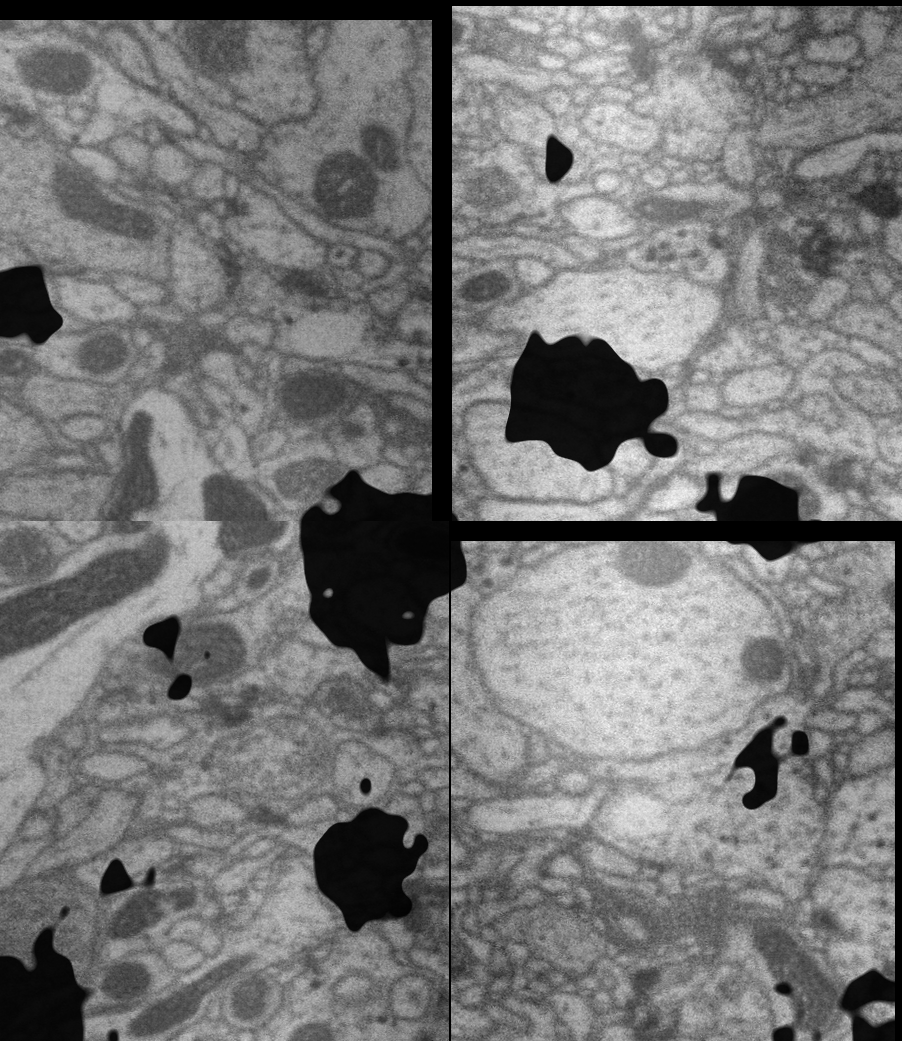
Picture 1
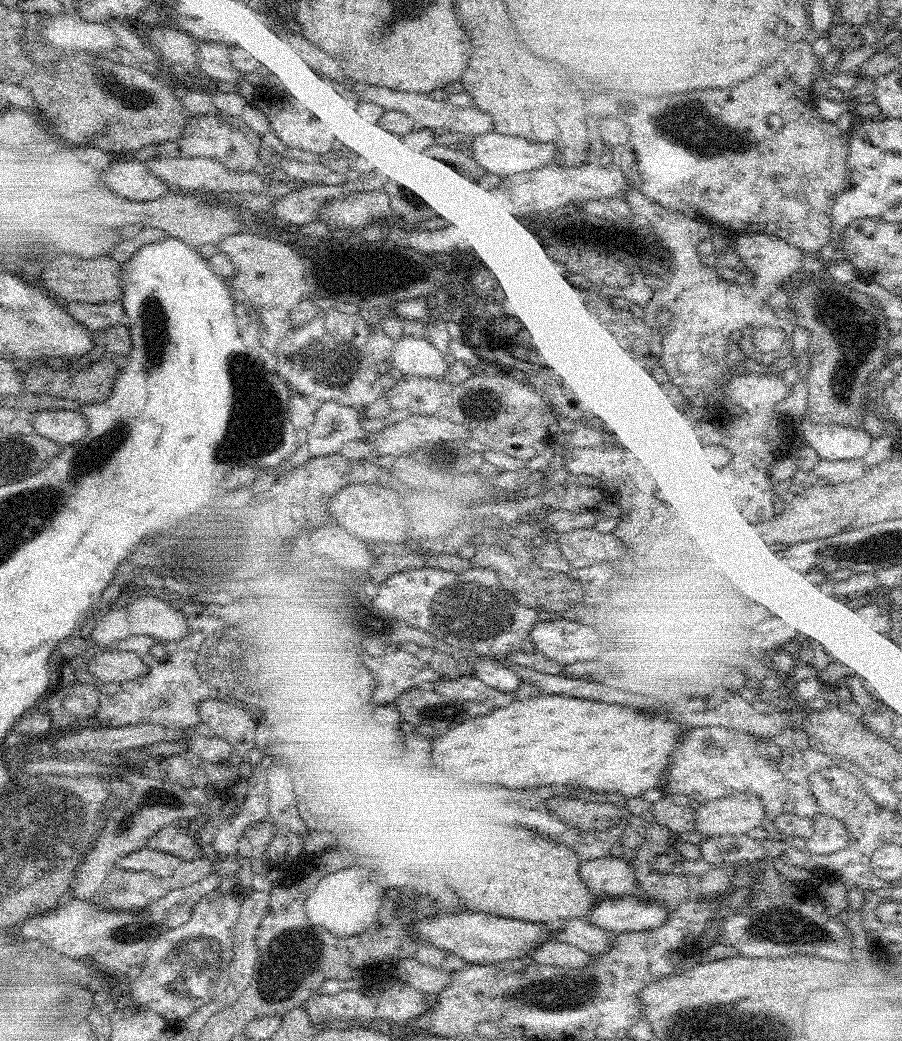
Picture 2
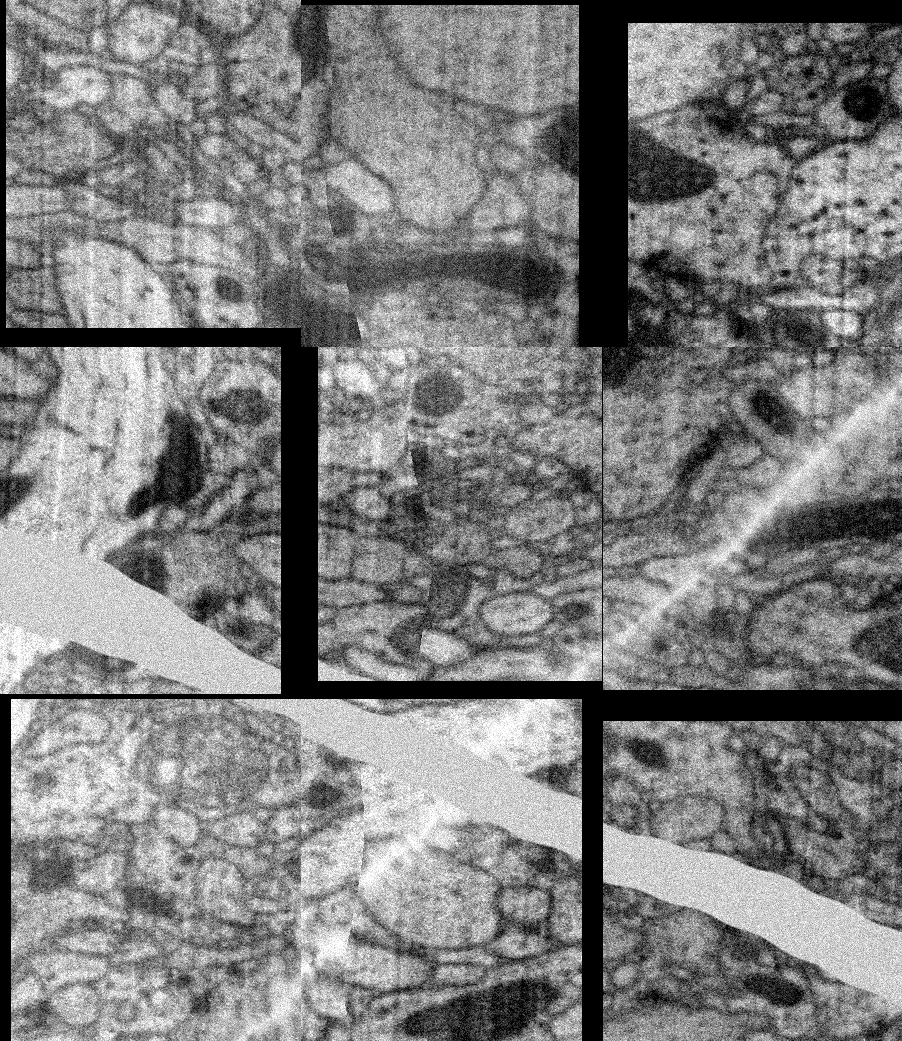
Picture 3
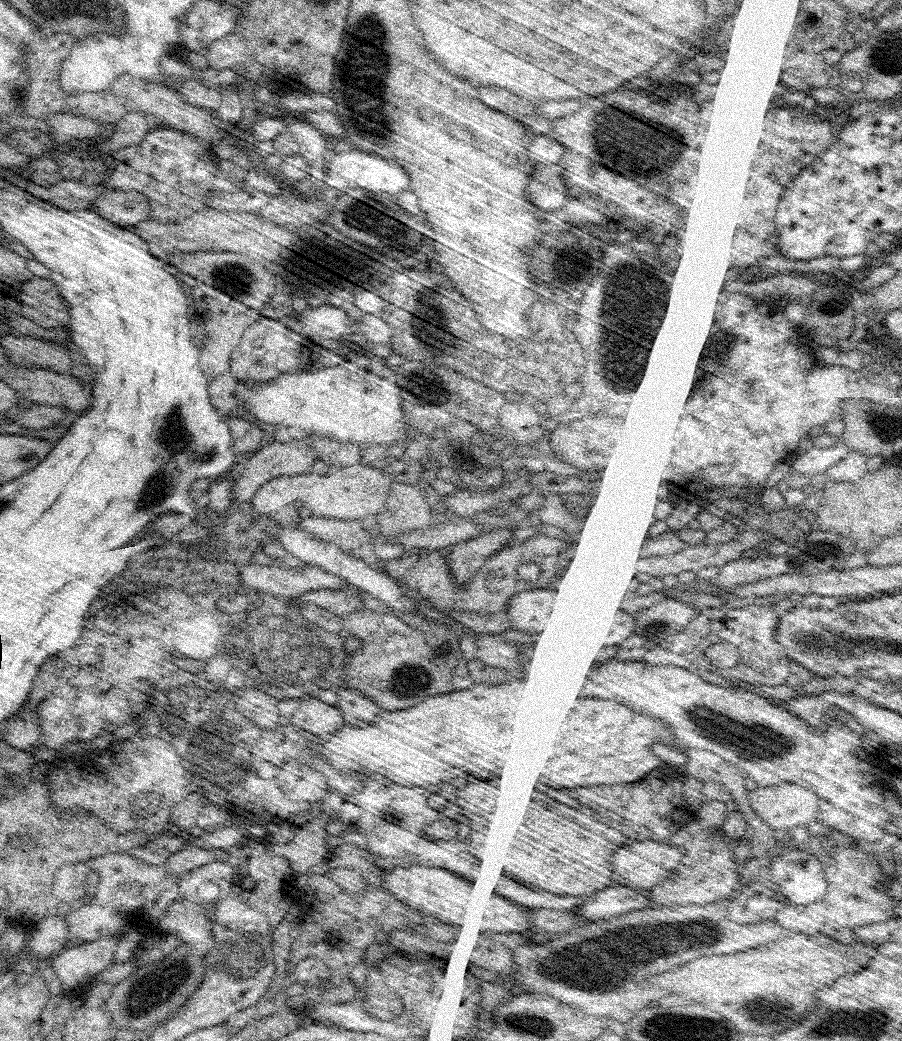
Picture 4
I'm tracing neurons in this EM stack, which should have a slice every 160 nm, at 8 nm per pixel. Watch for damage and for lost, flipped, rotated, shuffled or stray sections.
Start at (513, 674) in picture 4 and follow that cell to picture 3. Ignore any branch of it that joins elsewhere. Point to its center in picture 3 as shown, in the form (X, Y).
(446, 650)

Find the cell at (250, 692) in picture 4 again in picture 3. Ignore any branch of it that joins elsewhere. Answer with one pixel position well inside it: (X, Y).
(175, 823)

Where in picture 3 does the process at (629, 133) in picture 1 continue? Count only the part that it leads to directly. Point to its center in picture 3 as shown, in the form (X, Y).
(531, 522)

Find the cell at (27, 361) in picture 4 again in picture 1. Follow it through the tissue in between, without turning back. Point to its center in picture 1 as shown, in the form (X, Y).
(83, 428)

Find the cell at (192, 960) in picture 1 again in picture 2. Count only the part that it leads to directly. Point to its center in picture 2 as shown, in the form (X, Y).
(159, 864)

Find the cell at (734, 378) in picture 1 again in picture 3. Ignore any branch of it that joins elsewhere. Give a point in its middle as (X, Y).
(686, 818)

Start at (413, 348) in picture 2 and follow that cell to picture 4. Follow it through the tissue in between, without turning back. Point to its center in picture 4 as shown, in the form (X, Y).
(330, 322)

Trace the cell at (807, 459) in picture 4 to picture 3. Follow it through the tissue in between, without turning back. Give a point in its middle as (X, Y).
(746, 452)

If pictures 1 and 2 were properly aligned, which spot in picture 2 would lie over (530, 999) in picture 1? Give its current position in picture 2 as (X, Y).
(525, 368)

